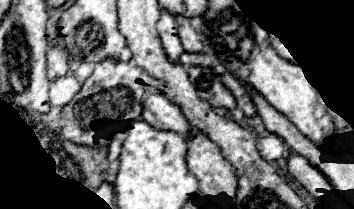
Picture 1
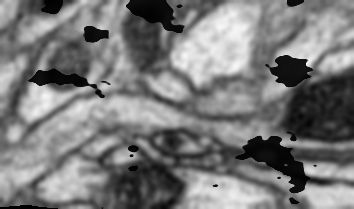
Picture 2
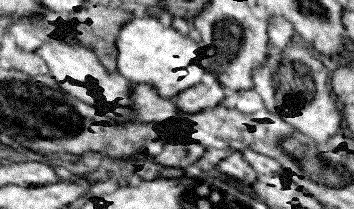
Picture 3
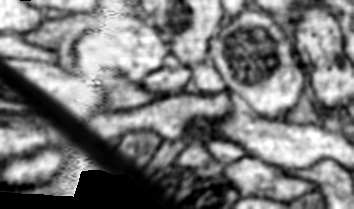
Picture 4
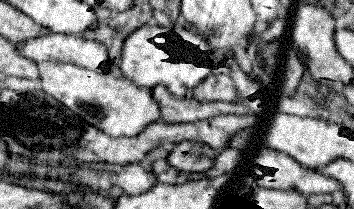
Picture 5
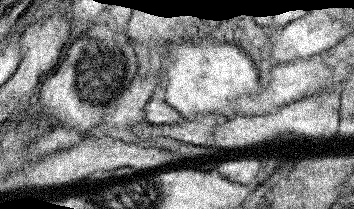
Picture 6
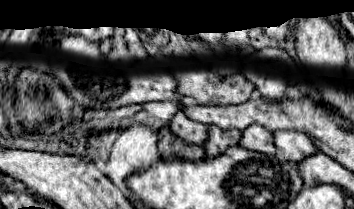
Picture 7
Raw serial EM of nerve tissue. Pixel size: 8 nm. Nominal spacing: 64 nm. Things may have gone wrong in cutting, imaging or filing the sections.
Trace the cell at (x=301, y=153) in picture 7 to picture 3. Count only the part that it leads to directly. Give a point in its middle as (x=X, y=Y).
(x=264, y=165)

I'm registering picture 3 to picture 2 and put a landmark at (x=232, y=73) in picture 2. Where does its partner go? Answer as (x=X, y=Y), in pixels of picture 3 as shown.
(x=132, y=78)

